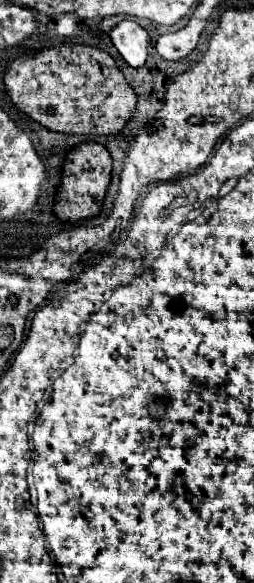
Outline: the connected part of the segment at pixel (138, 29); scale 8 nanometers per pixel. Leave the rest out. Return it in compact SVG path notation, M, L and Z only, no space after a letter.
M121 21L111 31L111 41L131 67L143 67L149 57L149 33L135 21Z

